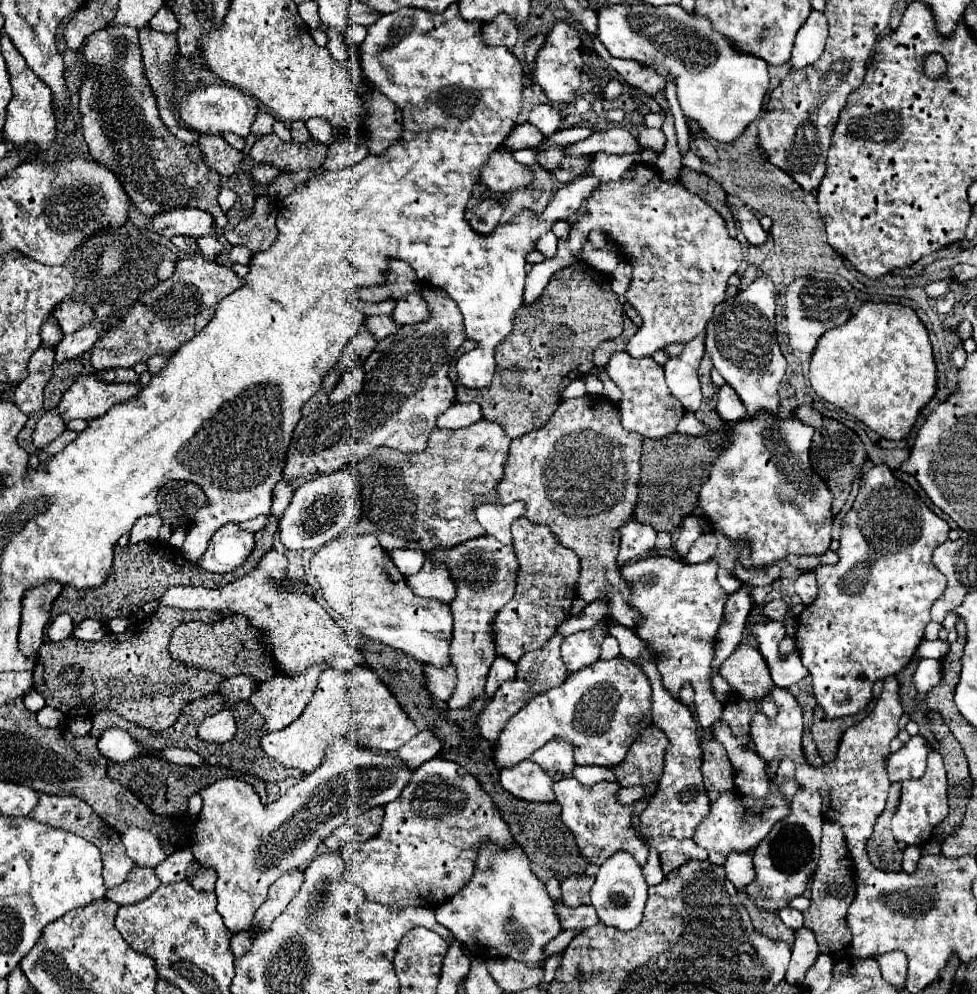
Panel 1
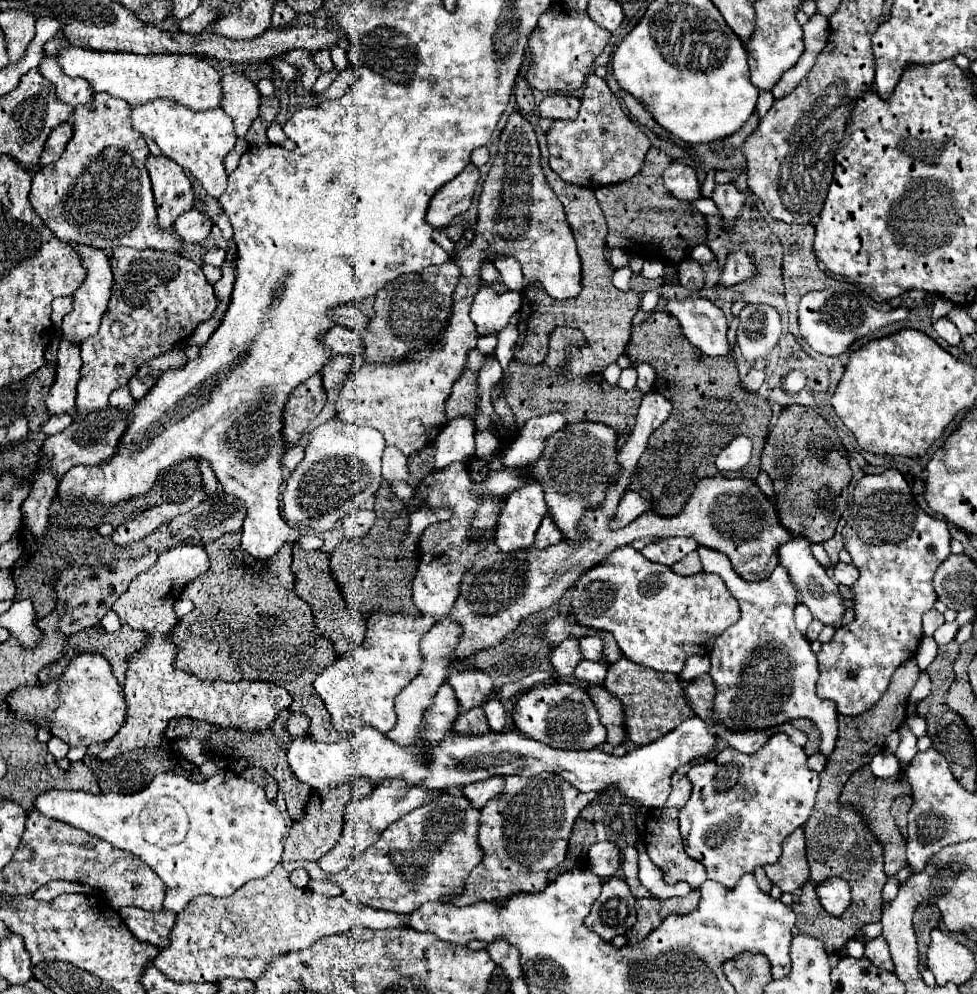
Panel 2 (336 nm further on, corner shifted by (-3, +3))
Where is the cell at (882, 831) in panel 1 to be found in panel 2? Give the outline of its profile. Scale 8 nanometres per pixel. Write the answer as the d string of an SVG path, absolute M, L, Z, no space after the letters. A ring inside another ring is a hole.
M863 766L861 770L857 770L849 782L845 784L843 788L843 794L841 794L841 802L843 804L851 804L851 806L857 806L859 812L865 816L865 820L869 822L869 828L875 832L875 836L879 838L879 842L883 844L883 850L885 850L885 874L887 876L893 876L897 874L901 868L907 866L907 858L905 858L905 840L889 812L893 800L897 796L903 796L903 794L911 794L911 786L907 782L907 776L905 772L899 772L897 776L893 778L875 778L875 774L871 774L871 768L869 766Z

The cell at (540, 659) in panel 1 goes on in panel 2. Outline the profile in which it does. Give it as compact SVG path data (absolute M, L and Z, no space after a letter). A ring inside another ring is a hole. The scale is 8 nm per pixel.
M573 636L563 640L551 654L551 662L555 670L561 674L561 678L569 678L581 660L583 656L579 654L579 638Z

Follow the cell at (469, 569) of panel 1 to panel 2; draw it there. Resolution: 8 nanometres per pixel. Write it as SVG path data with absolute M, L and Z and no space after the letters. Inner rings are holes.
M473 708L469 712L461 712L459 718L453 724L455 734L459 736L481 736L481 734L489 734L489 726L487 726L487 718L483 714L481 708Z

